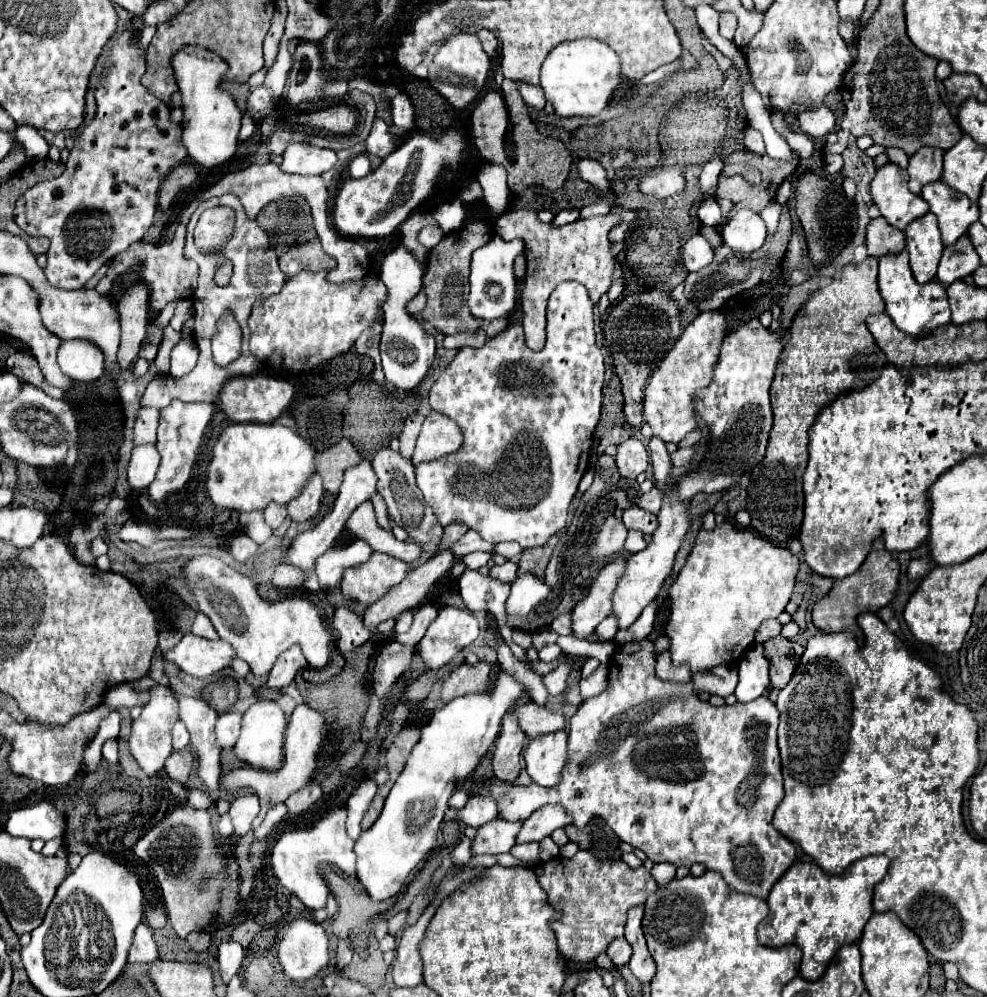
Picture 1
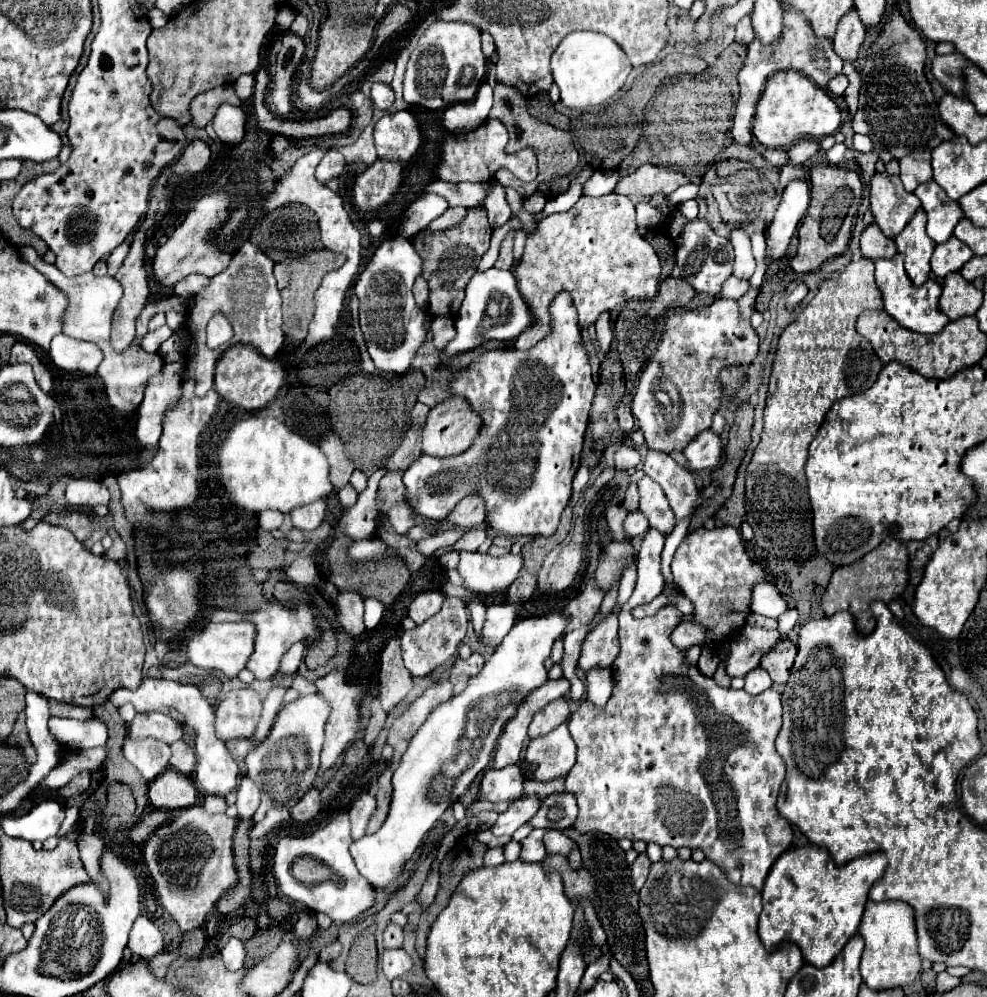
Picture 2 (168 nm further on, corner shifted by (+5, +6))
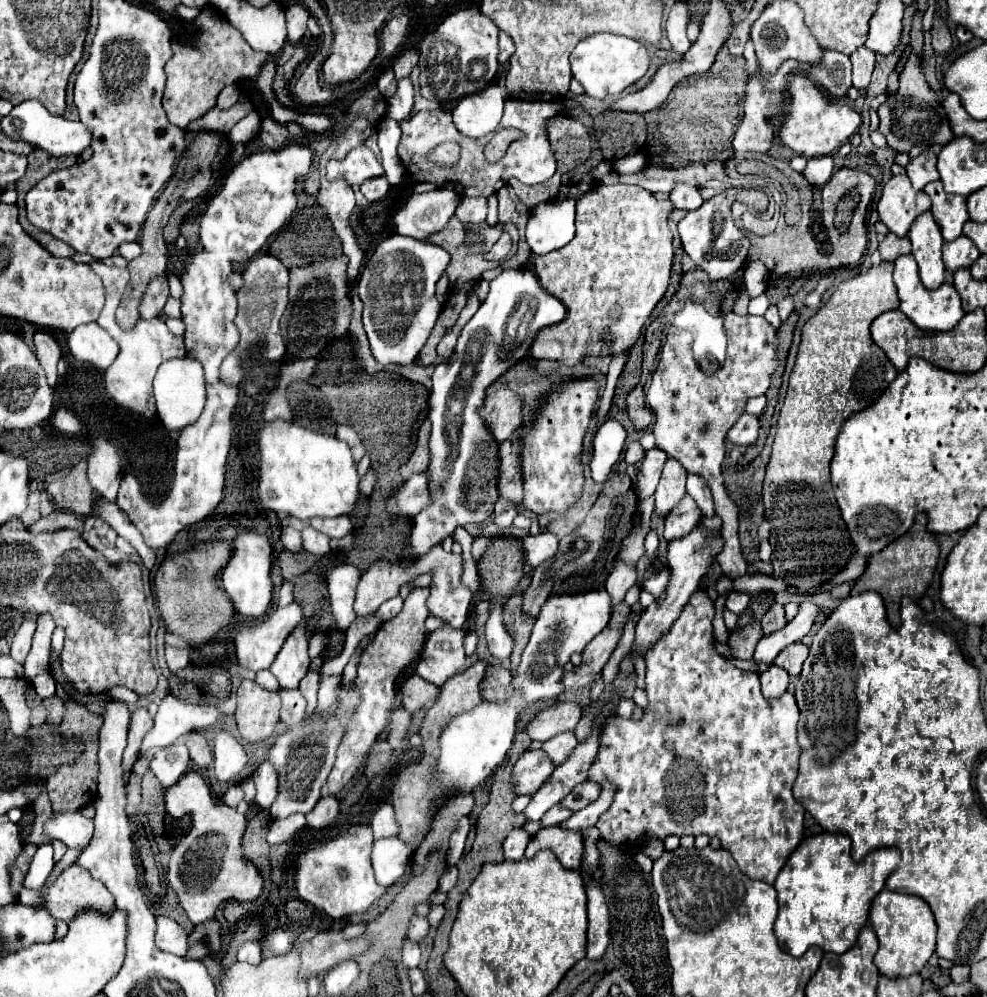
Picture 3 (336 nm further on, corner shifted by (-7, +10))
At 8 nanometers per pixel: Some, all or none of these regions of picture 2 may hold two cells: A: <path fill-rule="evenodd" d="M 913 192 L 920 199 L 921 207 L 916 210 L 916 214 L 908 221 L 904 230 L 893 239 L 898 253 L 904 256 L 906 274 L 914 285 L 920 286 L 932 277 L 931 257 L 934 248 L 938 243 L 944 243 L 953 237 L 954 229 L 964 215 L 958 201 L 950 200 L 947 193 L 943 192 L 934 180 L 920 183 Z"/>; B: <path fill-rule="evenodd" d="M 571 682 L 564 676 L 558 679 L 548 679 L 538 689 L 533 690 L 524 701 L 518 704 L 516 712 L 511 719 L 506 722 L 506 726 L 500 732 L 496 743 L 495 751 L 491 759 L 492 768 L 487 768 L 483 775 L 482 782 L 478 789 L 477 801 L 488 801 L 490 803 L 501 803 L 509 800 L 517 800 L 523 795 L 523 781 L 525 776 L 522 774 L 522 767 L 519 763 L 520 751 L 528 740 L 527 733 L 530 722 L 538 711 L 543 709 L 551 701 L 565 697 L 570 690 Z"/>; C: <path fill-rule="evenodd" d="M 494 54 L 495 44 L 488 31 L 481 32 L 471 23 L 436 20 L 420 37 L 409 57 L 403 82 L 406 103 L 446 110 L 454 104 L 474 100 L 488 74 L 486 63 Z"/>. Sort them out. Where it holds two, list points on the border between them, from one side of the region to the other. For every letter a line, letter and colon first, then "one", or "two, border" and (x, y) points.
A: two, border (921, 207), (926, 215), (925, 232), (937, 243)
B: two, border (519, 763), (501, 768), (492, 768)
C: two, border (481, 32), (480, 48), (482, 54), (488, 60)

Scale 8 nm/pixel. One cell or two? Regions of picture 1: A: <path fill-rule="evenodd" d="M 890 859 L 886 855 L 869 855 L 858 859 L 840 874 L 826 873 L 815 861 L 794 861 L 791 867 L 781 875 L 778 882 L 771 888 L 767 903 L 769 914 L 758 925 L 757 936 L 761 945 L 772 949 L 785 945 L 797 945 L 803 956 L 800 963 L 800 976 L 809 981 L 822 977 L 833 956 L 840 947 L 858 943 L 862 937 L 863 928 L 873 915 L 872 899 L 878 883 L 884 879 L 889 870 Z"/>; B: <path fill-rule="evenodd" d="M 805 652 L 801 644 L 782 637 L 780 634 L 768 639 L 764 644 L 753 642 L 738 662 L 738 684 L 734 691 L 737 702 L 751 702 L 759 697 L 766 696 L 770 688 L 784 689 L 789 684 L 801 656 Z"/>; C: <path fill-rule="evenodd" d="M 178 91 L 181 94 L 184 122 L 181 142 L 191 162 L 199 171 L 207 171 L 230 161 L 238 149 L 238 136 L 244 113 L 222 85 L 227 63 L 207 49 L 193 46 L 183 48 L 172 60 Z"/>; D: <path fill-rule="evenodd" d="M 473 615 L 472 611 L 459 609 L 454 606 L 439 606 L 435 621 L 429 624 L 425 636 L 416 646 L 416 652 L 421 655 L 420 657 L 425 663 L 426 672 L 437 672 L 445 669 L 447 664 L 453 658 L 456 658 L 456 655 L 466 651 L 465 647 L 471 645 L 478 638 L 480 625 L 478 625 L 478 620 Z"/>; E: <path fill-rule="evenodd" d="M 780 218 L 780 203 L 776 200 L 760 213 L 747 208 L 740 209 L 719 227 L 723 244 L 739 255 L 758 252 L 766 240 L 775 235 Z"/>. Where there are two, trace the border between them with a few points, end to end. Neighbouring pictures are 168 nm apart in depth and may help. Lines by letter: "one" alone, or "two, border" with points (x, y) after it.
A: one
B: two, border (764, 644), (763, 653), (768, 663), (770, 687)
C: one
D: one
E: two, border (759, 213), (760, 218), (764, 222), (766, 239)

